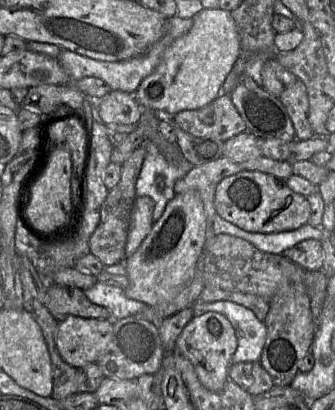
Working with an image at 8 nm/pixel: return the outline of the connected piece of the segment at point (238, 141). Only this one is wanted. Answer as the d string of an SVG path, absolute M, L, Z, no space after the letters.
M248 131L240 133L225 141L223 156L241 165L243 170L264 172L284 181L293 175L292 165L288 161L264 156L258 140Z

